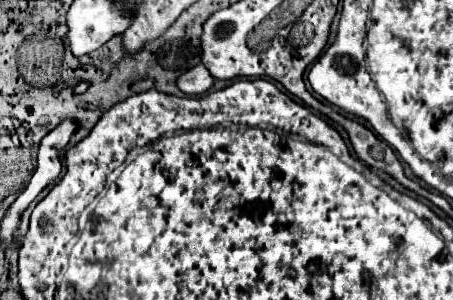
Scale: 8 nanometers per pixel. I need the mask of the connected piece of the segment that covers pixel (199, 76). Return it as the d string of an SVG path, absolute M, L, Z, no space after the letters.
M194 66L194 68L186 70L184 74L180 74L178 88L188 96L196 96L196 94L208 92L214 82L216 82L216 78L204 66Z

